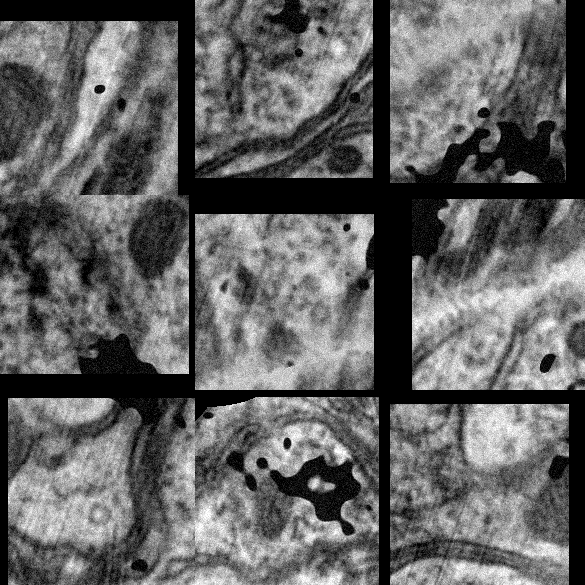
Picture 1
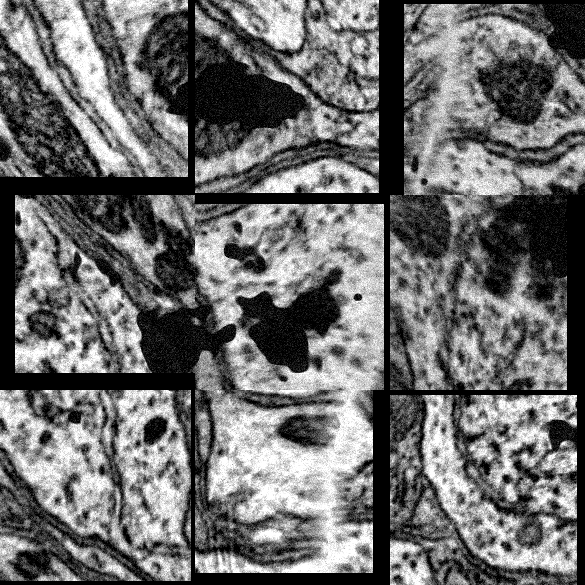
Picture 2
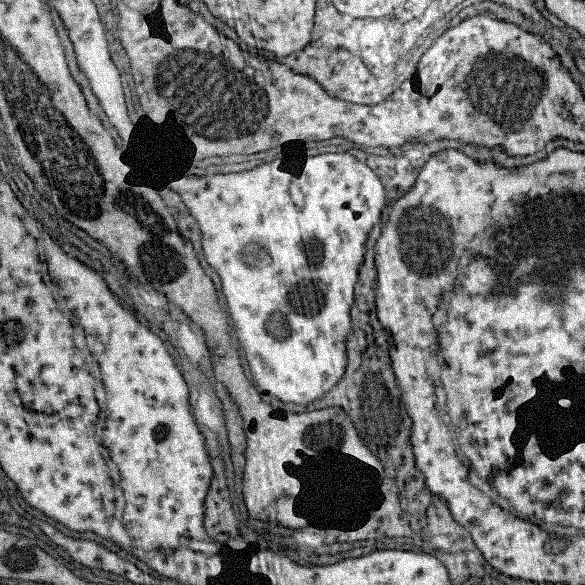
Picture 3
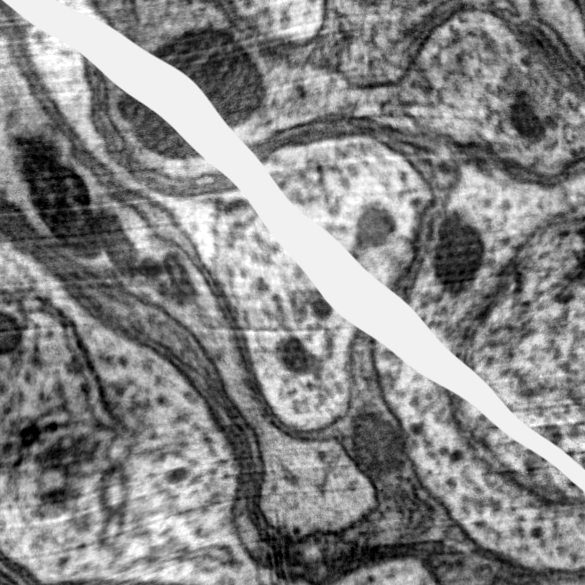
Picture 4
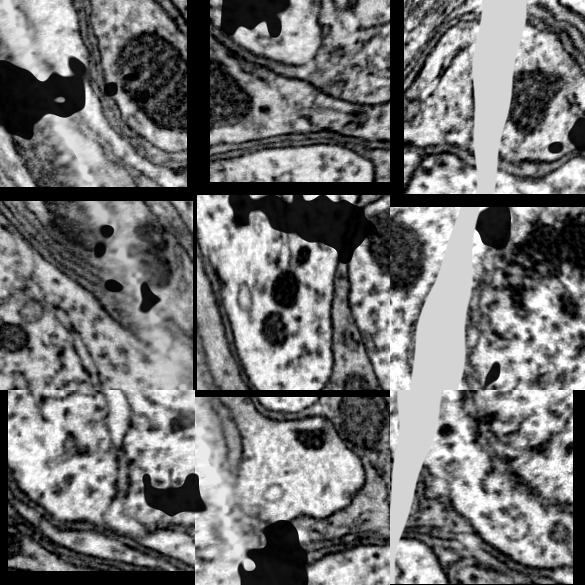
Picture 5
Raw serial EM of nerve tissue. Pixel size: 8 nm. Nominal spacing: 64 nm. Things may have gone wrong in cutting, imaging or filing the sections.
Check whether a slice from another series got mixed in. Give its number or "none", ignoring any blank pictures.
none

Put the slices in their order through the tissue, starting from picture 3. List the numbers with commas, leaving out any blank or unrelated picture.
3, 2, 5, 1, 4

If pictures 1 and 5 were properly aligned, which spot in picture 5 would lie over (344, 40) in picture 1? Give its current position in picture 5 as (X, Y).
(20, 426)

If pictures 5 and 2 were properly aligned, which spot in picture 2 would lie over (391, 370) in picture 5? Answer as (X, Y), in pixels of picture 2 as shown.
(430, 359)

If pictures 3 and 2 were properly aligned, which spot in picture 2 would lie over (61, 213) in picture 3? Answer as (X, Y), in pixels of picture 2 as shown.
(83, 214)

